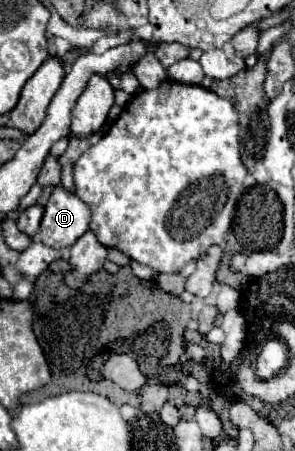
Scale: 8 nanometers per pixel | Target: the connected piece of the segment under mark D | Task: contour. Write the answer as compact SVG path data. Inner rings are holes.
M56 185L44 207L38 239L52 249L72 247L78 241L78 237L82 237L88 231L88 225L88 203L84 203L74 191Z

